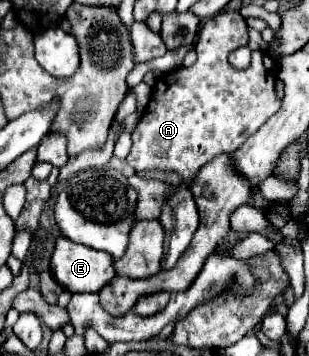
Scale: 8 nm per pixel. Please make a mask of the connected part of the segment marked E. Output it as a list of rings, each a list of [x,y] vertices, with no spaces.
[[[63,235],[55,241],[49,267],[53,279],[71,293],[97,293],[115,277],[111,255],[71,243]]]

